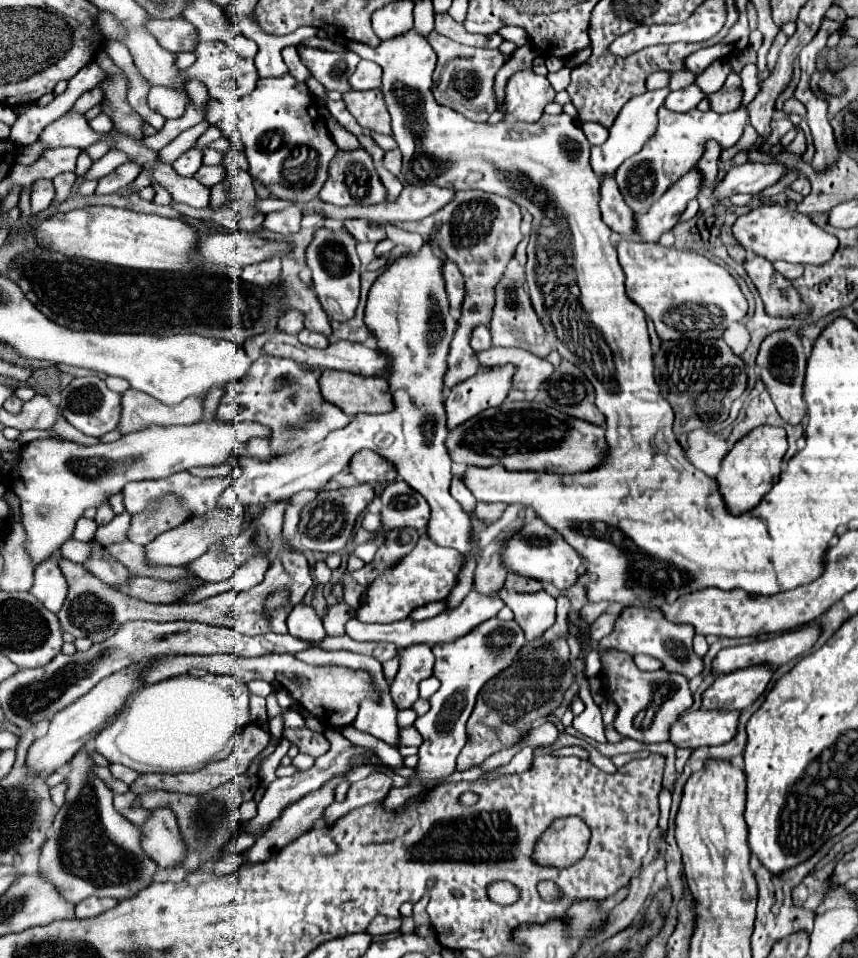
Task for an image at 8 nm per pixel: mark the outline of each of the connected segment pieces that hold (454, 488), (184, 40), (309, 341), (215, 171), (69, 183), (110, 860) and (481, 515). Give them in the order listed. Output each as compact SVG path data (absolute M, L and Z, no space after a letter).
M455 477L453 481L451 481L451 495L453 495L453 499L457 499L461 505L463 505L463 509L465 509L465 513L469 513L469 517L471 517L471 521L473 521L473 525L477 523L477 519L473 517L473 507L475 507L475 503L477 503L477 499L473 499L473 495L467 491L467 487L461 483L461 477Z
M149 19L143 27L159 41L161 47L169 49L171 53L193 51L193 47L197 45L197 33L193 31L193 25L185 19Z
M303 329L297 337L299 337L301 343L305 343L305 345L309 345L309 347L317 347L317 349L325 349L325 347L329 347L329 343L331 343L331 339L329 339L327 335L315 333L315 331L309 331L309 329Z
M203 165L203 167L197 171L195 179L197 179L199 183L203 183L205 187L213 187L215 183L223 181L225 175L227 175L227 169L225 169L225 167L205 167L205 165Z
M65 173L65 175L57 175L53 179L53 185L55 185L55 191L57 191L57 197L53 203L61 203L67 199L71 187L73 187L73 181L75 181L75 173Z
M89 745L77 751L69 767L65 805L55 817L53 837L41 849L39 871L71 903L81 903L87 897L113 897L119 901L135 897L153 883L157 871L157 863L141 847L141 829L113 807L113 791L95 775Z
M477 503L475 507L475 517L481 519L481 523L495 523L501 519L503 511L507 509L505 503L493 503L493 505L487 505L487 503Z

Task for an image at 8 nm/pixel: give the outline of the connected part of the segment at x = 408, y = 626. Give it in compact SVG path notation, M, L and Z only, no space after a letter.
M475 589L469 591L469 595L453 609L447 609L443 613L439 613L437 617L433 619L425 619L425 621L413 621L411 617L409 619L401 619L397 623L389 623L389 625L371 625L371 623L359 623L355 617L351 617L345 625L345 631L351 639L355 641L389 641L397 647L409 647L409 645L415 645L415 643L427 643L427 645L437 645L437 643L451 643L451 641L457 641L459 637L465 637L471 629L475 629L477 625L481 625L483 621L495 617L501 607L505 607L505 603L495 597L495 595L483 595Z

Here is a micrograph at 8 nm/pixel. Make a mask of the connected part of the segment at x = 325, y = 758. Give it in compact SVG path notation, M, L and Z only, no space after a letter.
M325 729L323 735L325 735L327 741L331 743L331 749L329 749L325 755L321 755L321 757L317 759L317 763L315 763L309 771L295 773L293 777L275 779L275 781L267 787L263 799L259 801L259 811L257 811L257 815L255 815L251 821L247 821L247 823L243 823L243 821L239 823L239 833L249 833L249 835L259 837L261 833L265 833L265 831L271 827L271 823L273 823L291 803L295 803L297 799L301 799L301 797L305 797L305 795L309 795L309 793L313 793L313 791L317 791L317 789L321 789L321 787L323 787L327 781L331 781L335 775L347 773L347 771L351 771L353 767L363 767L363 765L377 767L379 773L385 773L387 777L393 779L393 787L405 787L405 785L409 783L409 779L405 779L405 777L393 773L393 769L385 767L385 763L377 757L375 751L371 751L371 749L367 749L367 747L357 747L357 745L353 745L351 741L347 741L341 733L337 733L337 731L333 731L333 729Z

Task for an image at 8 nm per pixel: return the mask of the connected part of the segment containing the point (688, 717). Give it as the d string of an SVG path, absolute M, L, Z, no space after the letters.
M699 709L685 713L671 731L671 741L677 747L699 749L707 745L723 745L731 741L739 727L741 711Z

